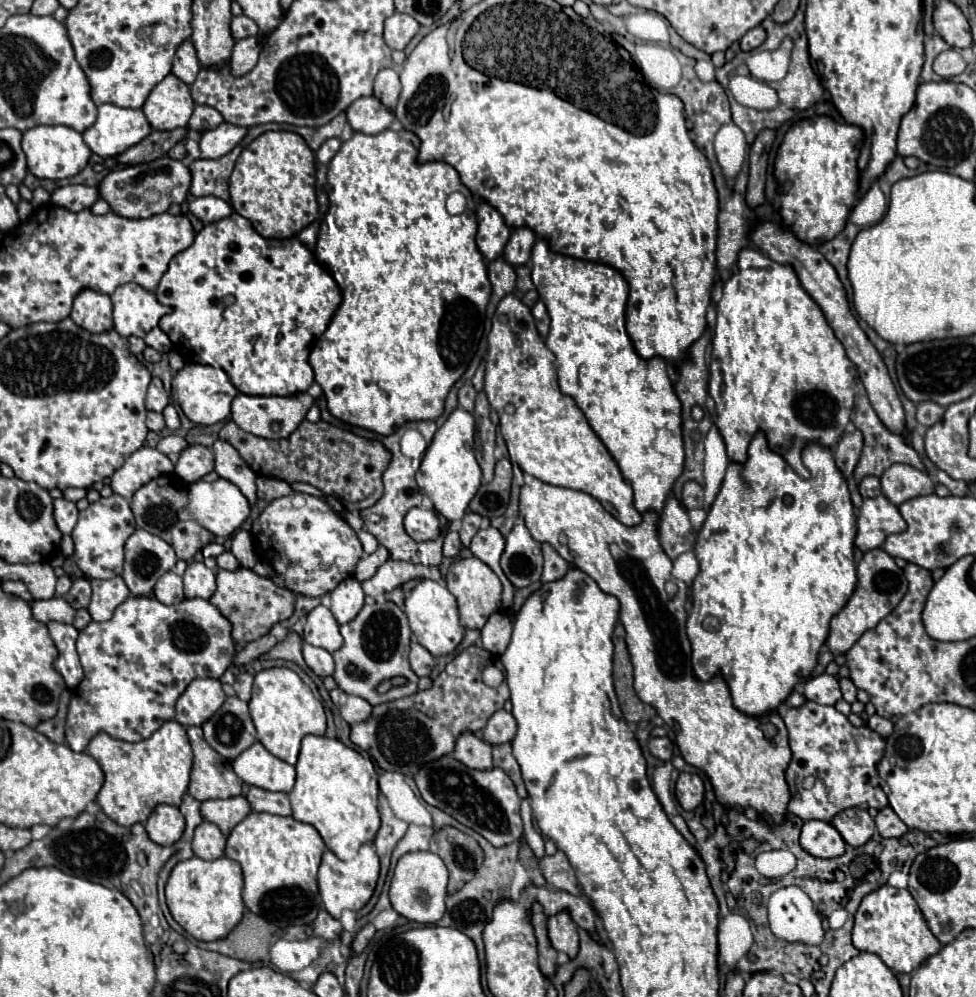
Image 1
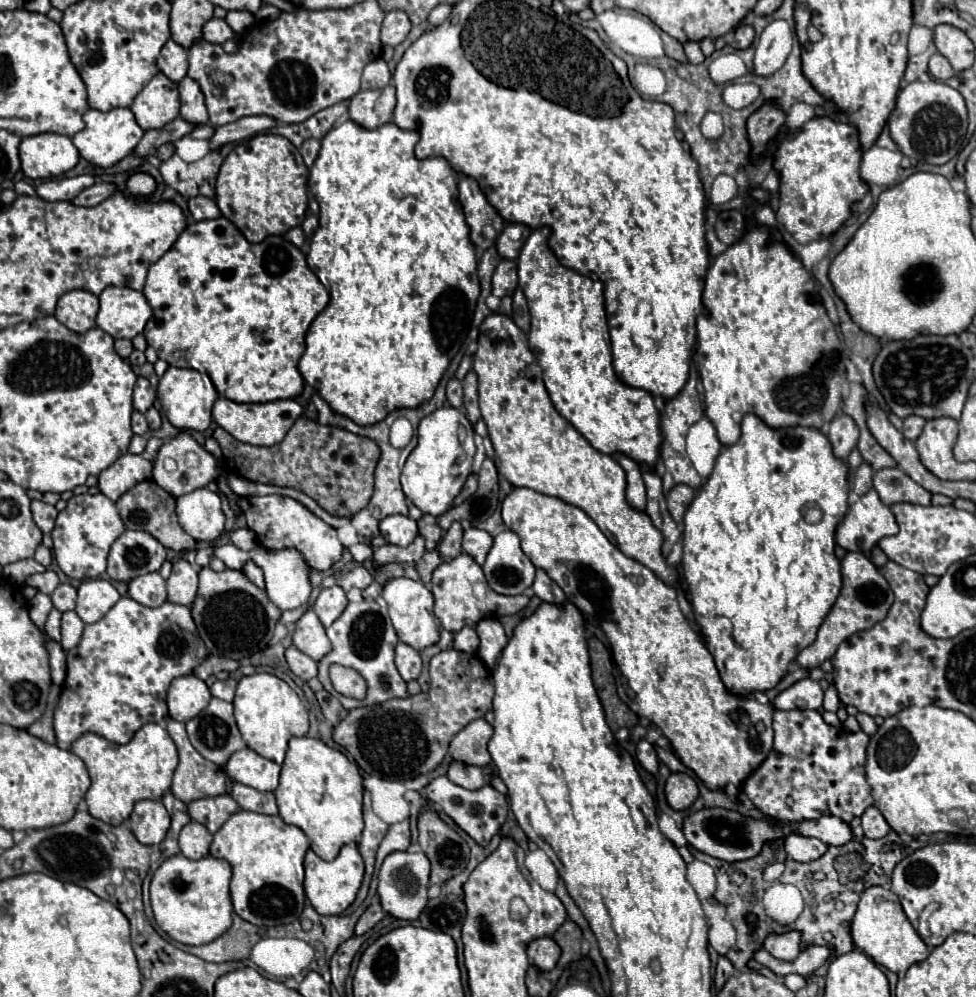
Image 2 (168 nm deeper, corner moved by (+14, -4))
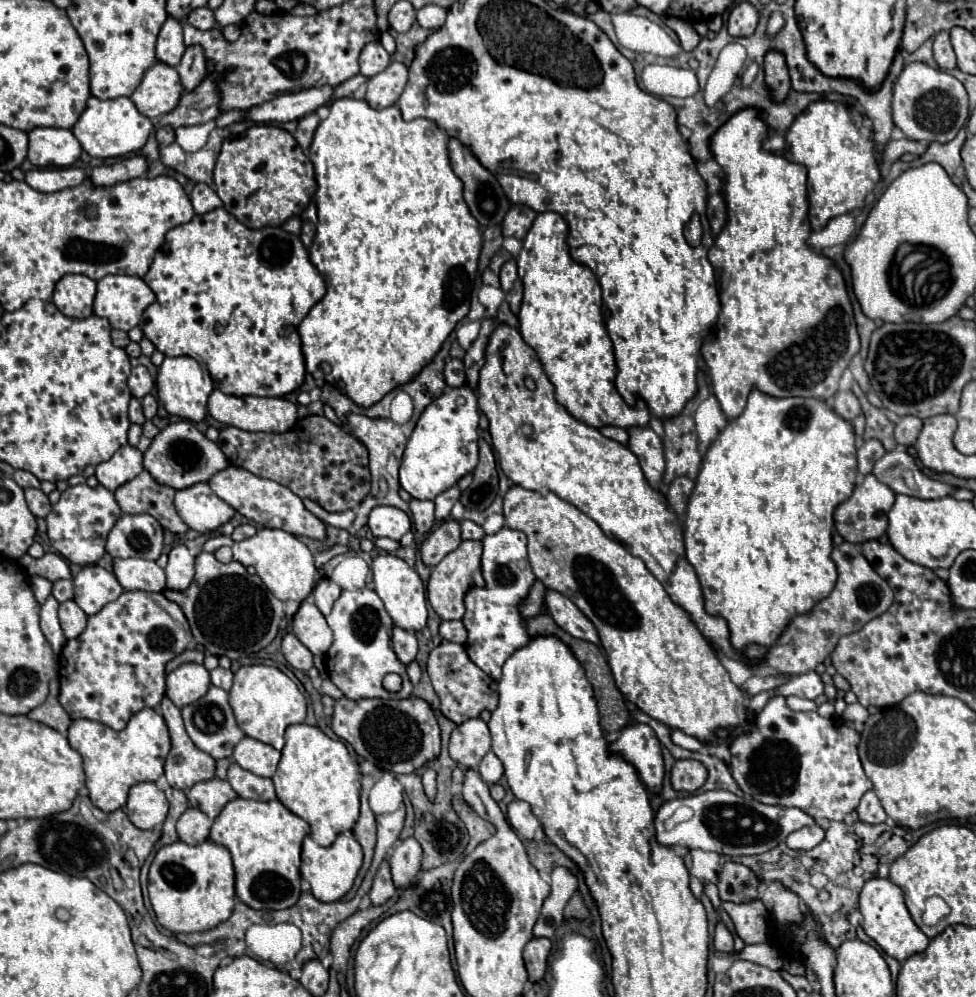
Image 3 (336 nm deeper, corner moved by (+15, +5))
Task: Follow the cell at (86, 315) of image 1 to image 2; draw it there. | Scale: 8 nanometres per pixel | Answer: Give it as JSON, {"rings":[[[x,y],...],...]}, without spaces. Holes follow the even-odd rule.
{"rings":[[[87,290],[65,292],[57,302],[55,318],[69,330],[83,334],[95,326],[95,316],[99,310],[99,298]]]}

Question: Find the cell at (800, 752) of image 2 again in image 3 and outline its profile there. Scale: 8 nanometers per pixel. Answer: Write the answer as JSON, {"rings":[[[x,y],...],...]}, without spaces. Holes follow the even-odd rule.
{"rings":[[[772,697],[758,713],[756,729],[750,735],[740,735],[732,741],[730,771],[740,789],[760,803],[798,807],[812,815],[816,821],[844,821],[844,817],[858,807],[862,795],[872,789],[872,783],[858,759],[858,743],[860,733],[848,727],[844,719],[824,719],[816,711],[792,711],[784,697]]]}

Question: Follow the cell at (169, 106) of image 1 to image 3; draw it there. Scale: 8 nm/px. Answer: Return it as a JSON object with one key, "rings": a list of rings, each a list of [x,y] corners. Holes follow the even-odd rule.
{"rings":[[[156,63],[146,71],[130,99],[142,115],[154,119],[170,113],[178,105],[182,91],[178,71],[166,63]]]}

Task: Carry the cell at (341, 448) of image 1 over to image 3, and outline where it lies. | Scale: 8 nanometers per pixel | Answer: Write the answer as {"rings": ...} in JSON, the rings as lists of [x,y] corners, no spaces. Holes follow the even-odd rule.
{"rings":[[[306,415],[284,433],[250,433],[236,427],[224,427],[218,445],[232,465],[286,485],[300,499],[308,497],[326,511],[354,509],[370,491],[368,449],[364,449],[360,439],[344,433],[340,425],[322,415]]]}

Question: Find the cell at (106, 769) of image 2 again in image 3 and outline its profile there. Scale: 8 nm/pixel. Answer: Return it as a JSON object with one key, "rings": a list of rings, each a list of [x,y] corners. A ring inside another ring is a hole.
{"rings":[[[142,709],[132,715],[122,731],[112,731],[98,721],[76,719],[68,729],[68,743],[82,755],[90,799],[104,813],[122,809],[130,787],[136,783],[156,781],[164,773],[164,761],[170,751],[168,727],[154,709]]]}

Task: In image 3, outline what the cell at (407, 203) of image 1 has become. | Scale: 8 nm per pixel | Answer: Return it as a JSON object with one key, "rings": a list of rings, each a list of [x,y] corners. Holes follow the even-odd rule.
{"rings":[[[336,99],[330,105],[328,119],[320,121],[314,141],[310,145],[310,161],[314,165],[314,177],[318,183],[318,189],[314,194],[314,202],[318,205],[318,225],[312,245],[310,245],[310,261],[318,267],[318,271],[326,279],[326,295],[322,301],[318,301],[310,313],[304,317],[304,321],[298,327],[300,339],[302,339],[302,353],[306,371],[316,381],[330,381],[336,385],[336,389],[352,399],[360,407],[372,407],[378,403],[386,393],[392,389],[406,385],[412,381],[442,349],[442,343],[446,337],[454,331],[458,321],[462,321],[468,315],[470,309],[470,293],[476,279],[476,267],[478,267],[478,255],[482,247],[482,235],[478,221],[470,215],[468,205],[462,197],[462,181],[456,177],[456,173],[450,167],[448,159],[448,135],[436,127],[436,123],[428,119],[414,119],[404,121],[400,115],[400,109],[396,105],[386,109],[372,109],[366,101],[358,99]]]}

